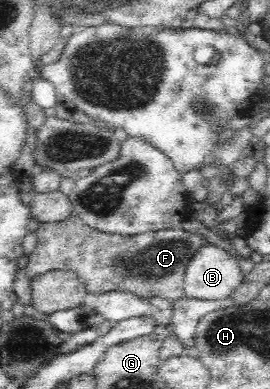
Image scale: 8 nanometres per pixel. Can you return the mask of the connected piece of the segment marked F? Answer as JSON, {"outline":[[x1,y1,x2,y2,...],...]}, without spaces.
{"outline":[[74,213,59,222,39,223,35,236,37,244,35,250,28,255,27,267,24,269,27,281,33,281,51,270,67,270,78,277,89,294,126,292,139,298,161,298,169,303,185,297,184,277,189,260,208,244,205,234,183,229,149,232,133,237,104,234,86,226]]}

